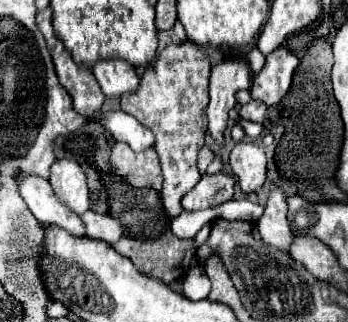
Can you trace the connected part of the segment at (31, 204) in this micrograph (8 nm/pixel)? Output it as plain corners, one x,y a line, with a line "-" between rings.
20,173
16,177
16,181
18,181
20,197
24,199
24,203
28,205
28,209
40,223
62,227
76,237
86,235
84,225
80,223
80,217
74,211
68,211
68,207
64,207
56,199
56,195
46,179
42,179
38,175

